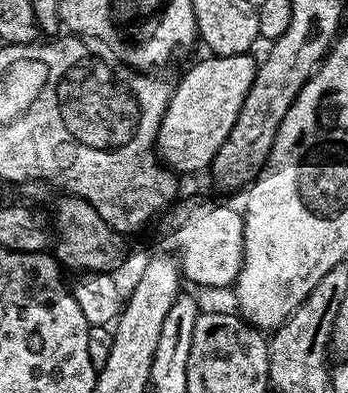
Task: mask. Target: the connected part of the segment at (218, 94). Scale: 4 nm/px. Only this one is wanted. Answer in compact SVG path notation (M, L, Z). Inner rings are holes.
M250 53L240 55L206 55L203 61L198 61L182 77L179 85L173 86L170 94L170 102L162 122L158 128L158 140L156 142L156 153L169 168L179 175L185 173L198 173L209 170L214 162L216 151L228 139L228 131L236 127L236 115L240 115L240 107L244 107L244 99L248 99L248 91L256 79L258 61Z

